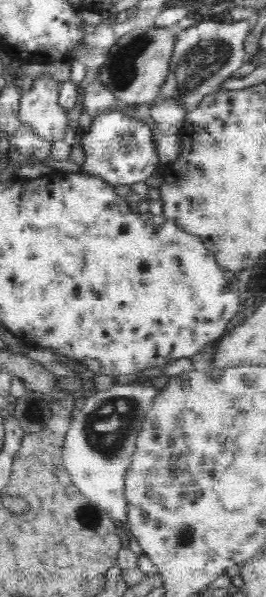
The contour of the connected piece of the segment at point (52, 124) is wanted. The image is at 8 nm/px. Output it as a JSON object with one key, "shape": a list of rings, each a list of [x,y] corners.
{"shape":[[[48,74],[35,78],[30,90],[20,96],[17,114],[24,125],[50,144],[63,140],[66,132],[67,110],[58,104],[59,83]]]}

